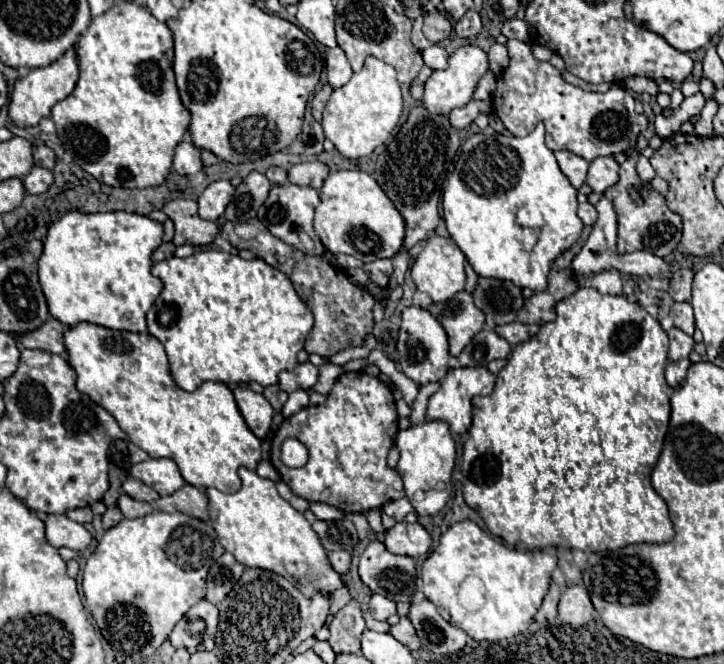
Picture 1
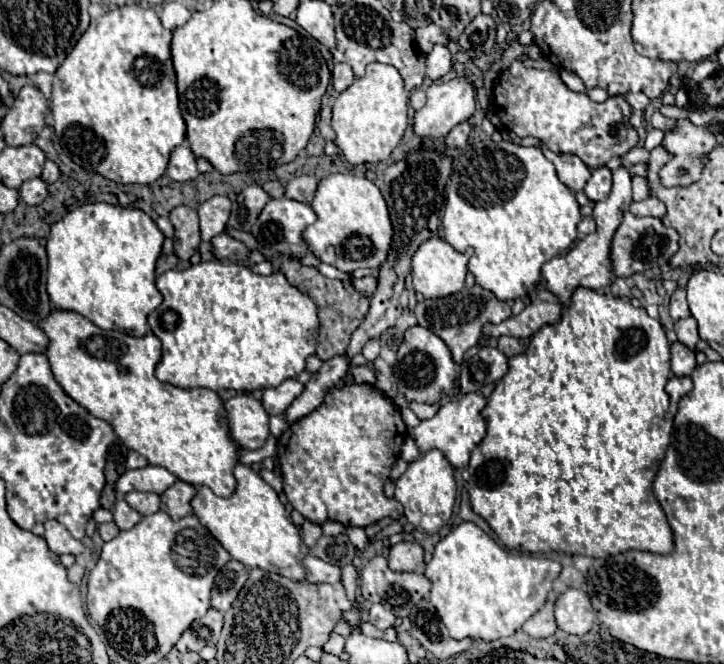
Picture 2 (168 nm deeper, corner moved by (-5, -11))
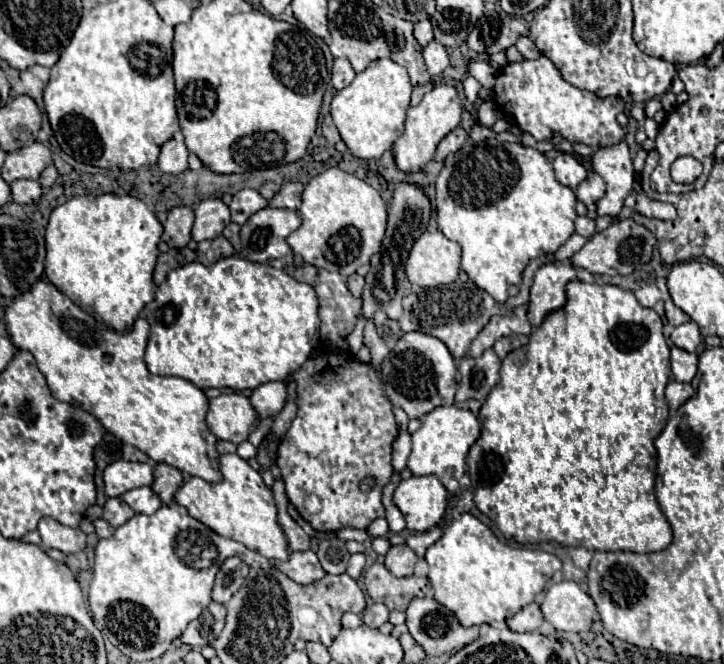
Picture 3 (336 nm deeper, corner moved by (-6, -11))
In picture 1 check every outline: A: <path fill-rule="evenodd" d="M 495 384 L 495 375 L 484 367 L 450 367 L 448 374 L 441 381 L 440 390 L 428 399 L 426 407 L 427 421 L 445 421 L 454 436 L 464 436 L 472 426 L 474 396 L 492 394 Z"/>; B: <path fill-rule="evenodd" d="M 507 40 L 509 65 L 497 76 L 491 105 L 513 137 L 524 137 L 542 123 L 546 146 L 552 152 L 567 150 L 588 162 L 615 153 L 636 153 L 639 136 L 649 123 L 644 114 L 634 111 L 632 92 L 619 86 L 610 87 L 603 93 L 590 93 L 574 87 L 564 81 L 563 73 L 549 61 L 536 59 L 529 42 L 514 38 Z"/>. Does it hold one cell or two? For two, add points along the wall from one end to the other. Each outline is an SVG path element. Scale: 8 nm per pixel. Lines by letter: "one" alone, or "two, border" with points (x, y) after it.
A: one
B: one

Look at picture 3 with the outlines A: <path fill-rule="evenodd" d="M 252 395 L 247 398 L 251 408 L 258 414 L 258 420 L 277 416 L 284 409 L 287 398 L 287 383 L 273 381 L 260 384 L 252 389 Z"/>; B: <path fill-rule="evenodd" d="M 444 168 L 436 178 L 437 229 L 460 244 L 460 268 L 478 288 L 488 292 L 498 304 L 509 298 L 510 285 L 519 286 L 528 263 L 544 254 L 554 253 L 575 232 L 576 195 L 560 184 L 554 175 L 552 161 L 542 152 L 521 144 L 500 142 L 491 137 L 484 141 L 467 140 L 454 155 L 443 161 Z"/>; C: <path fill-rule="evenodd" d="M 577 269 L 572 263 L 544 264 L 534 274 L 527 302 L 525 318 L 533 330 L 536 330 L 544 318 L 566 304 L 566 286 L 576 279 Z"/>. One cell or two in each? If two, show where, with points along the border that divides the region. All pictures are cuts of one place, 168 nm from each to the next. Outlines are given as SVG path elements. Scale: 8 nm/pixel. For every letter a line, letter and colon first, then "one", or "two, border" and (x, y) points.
A: one
B: one
C: one

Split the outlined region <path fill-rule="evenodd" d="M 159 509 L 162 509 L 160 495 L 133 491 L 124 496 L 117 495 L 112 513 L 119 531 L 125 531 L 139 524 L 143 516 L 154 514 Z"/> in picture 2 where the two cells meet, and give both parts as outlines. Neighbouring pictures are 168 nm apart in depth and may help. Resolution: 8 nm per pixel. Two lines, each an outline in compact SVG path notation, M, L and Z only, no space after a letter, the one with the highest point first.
M133 491L128 492L123 497L131 508L137 510L143 516L154 514L162 509L161 497L157 494Z
M117 495L115 501L115 507L112 511L114 516L114 522L119 527L119 531L131 530L133 526L139 524L143 515L137 512L137 510L131 508L127 502L125 502L123 496Z

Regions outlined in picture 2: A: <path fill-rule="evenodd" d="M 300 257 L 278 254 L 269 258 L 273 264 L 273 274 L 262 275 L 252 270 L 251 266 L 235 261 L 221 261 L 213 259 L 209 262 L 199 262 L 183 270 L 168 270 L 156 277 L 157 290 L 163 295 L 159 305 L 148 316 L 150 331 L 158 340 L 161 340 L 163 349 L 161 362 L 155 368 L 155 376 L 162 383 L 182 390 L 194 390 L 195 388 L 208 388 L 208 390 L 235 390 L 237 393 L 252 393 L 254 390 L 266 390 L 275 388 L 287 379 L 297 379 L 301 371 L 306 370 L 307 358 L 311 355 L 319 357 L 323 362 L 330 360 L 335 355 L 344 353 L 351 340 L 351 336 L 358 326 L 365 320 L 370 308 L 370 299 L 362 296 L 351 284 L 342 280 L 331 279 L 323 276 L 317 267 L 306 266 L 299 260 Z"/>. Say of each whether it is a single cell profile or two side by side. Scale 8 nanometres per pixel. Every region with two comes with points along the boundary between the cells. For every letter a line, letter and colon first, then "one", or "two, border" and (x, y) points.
A: two, border (275, 271), (280, 271), (291, 284), (308, 295), (316, 306), (318, 327), (314, 354)

